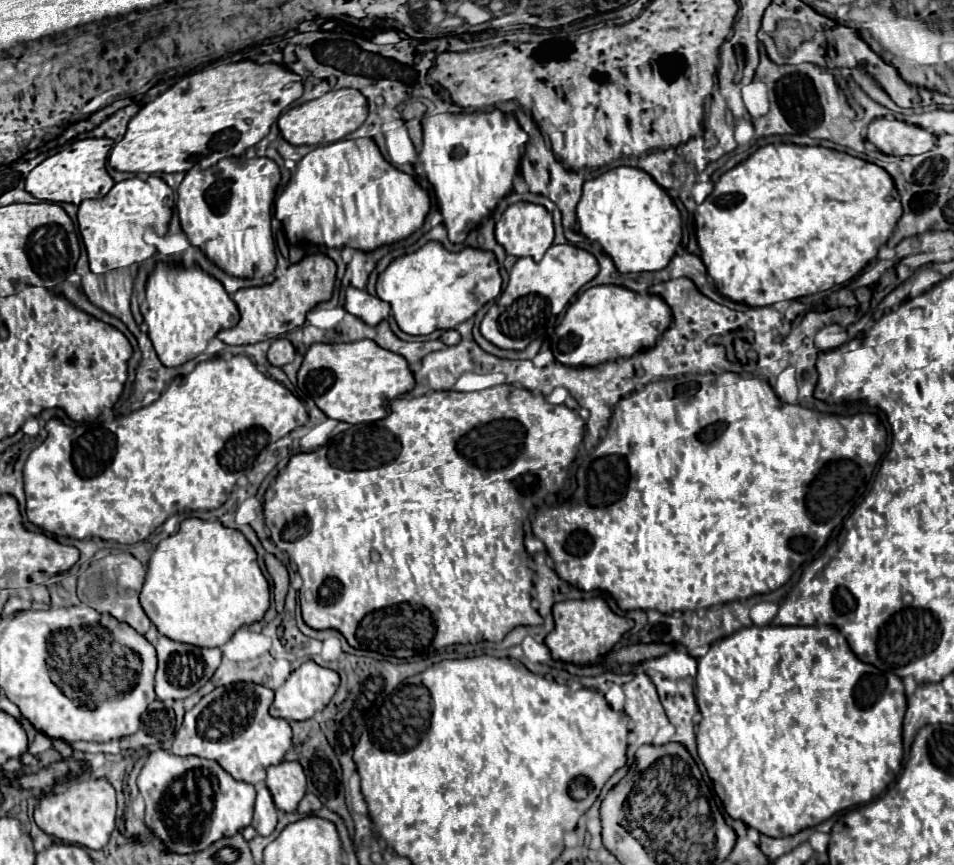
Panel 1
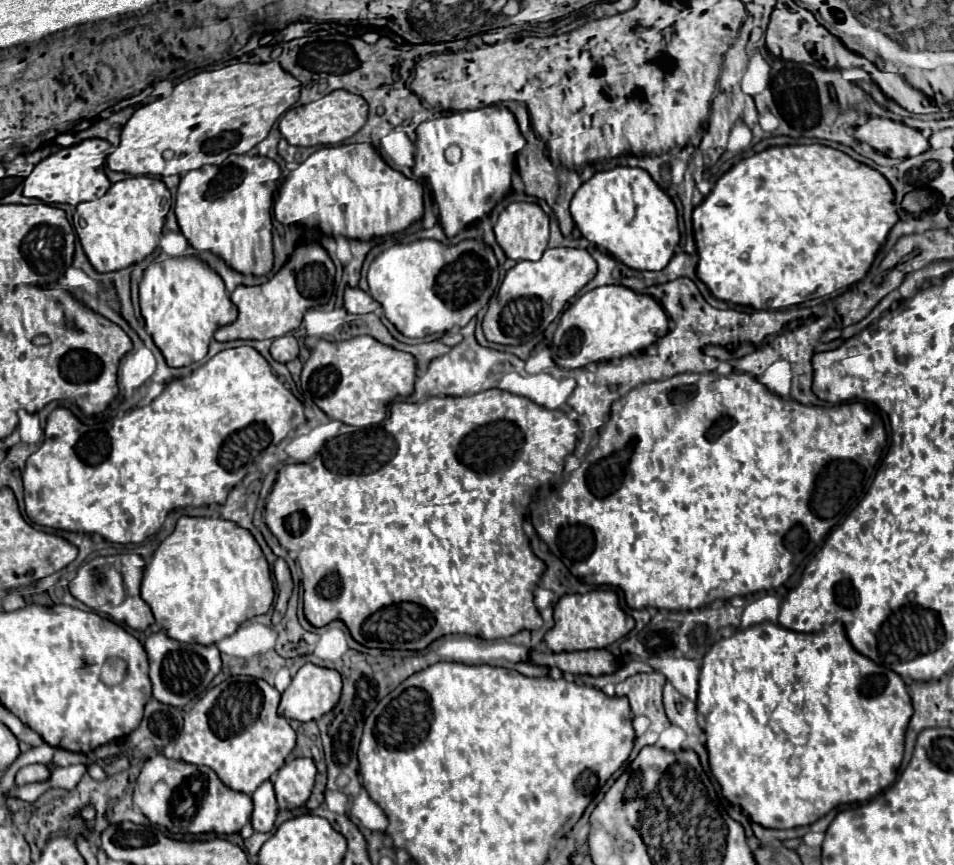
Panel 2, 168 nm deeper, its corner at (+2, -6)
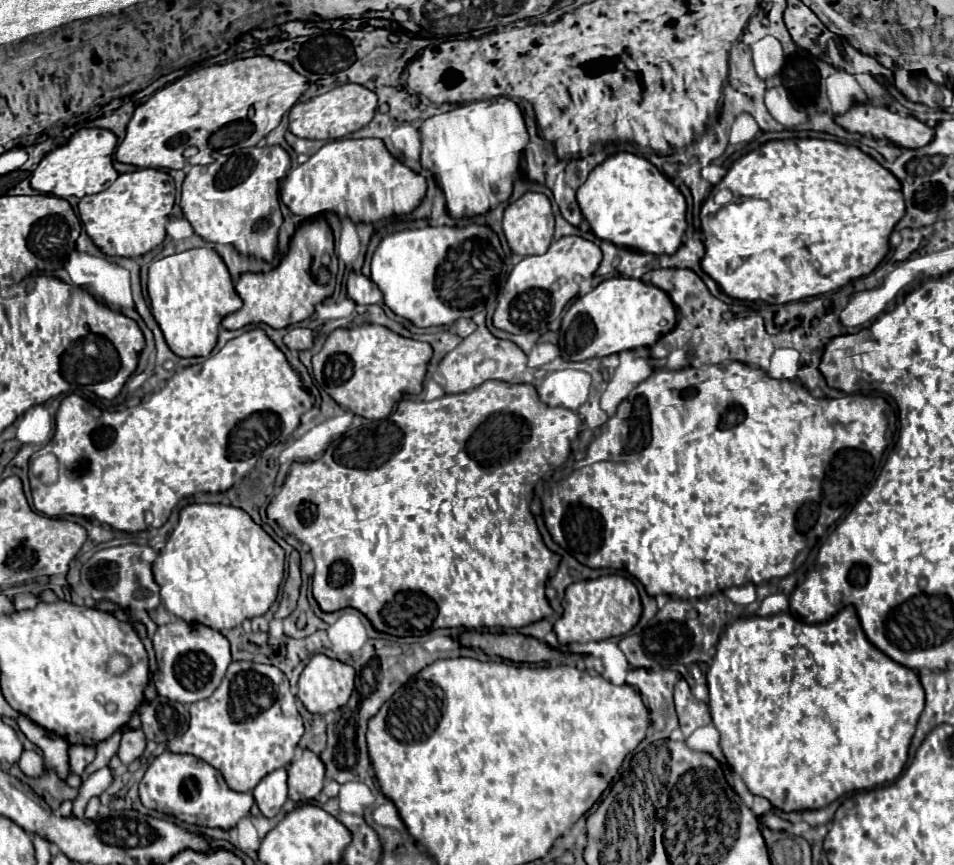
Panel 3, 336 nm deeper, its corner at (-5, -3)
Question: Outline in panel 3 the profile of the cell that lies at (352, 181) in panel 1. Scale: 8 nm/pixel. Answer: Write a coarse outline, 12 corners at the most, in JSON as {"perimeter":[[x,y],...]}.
{"perimeter":[[382,139],[328,141],[282,203],[354,223],[404,215],[426,179]]}

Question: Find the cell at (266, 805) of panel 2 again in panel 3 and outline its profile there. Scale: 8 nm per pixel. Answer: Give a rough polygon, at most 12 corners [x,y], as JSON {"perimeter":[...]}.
{"perimeter":[[286,769],[268,773],[252,791],[262,815],[288,799]]}

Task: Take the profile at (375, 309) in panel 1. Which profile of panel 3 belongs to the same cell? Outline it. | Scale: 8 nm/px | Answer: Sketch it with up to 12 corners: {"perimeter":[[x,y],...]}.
{"perimeter":[[362,273],[348,275],[348,297],[382,305],[382,291]]}

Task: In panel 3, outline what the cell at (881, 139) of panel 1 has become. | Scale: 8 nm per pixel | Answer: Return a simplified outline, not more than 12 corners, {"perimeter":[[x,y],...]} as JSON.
{"perimeter":[[854,103],[834,121],[908,149],[924,147],[934,131],[912,115]]}

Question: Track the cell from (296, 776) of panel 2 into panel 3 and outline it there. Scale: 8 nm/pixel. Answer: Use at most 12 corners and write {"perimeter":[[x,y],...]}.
{"perimeter":[[306,749],[288,767],[290,799],[308,803],[324,785],[322,759]]}

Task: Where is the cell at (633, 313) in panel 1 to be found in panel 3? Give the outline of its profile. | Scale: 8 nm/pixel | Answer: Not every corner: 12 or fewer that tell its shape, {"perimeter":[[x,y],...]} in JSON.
{"perimeter":[[610,277],[560,327],[562,357],[650,347],[676,325],[668,293]]}

